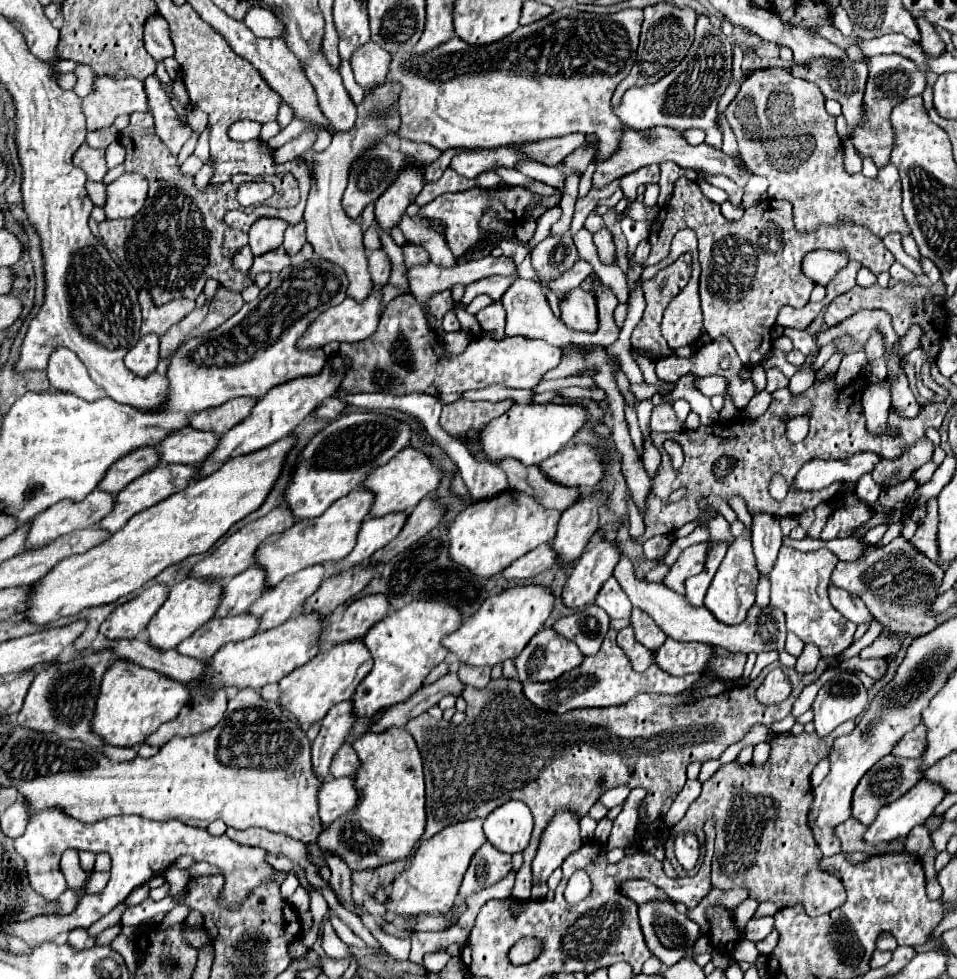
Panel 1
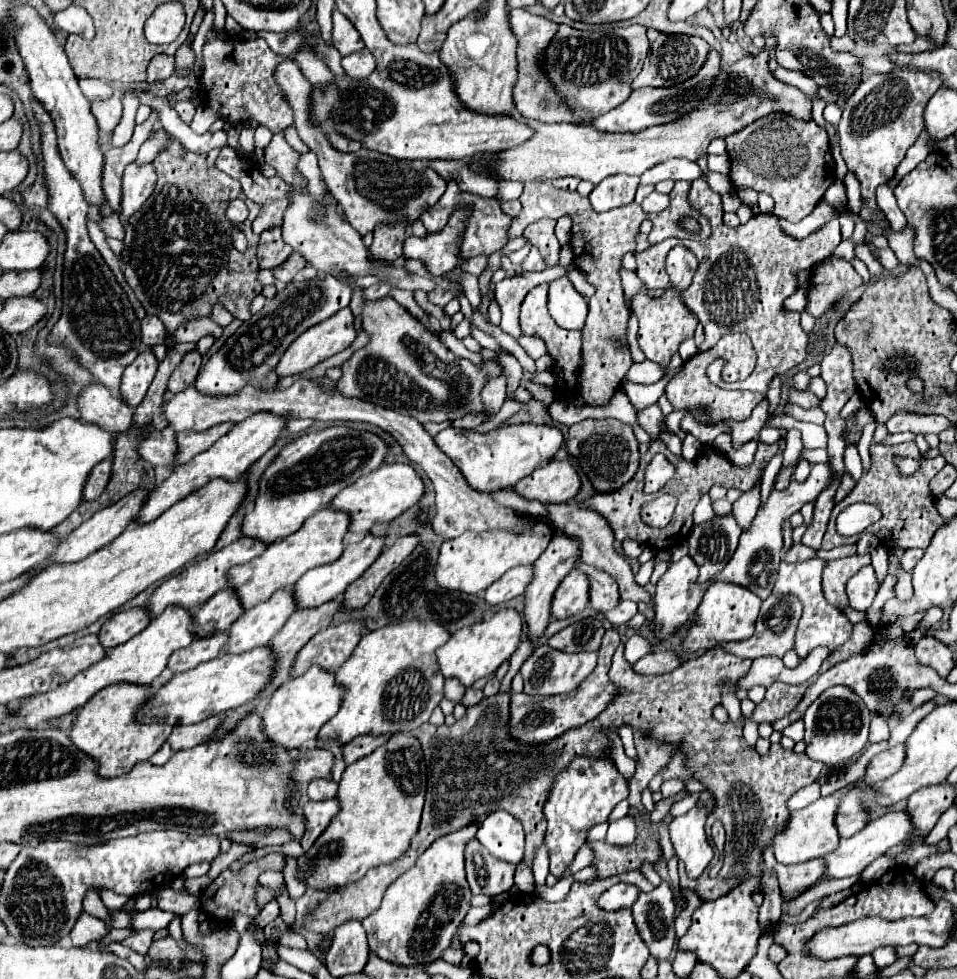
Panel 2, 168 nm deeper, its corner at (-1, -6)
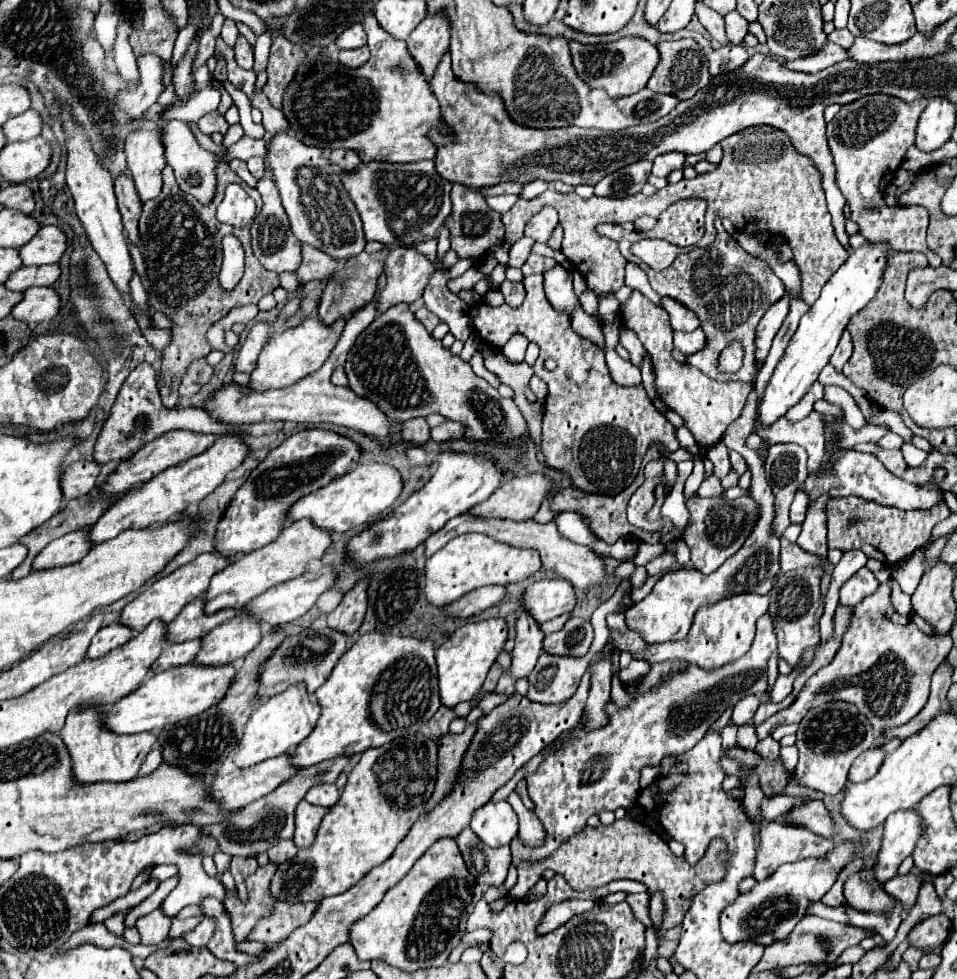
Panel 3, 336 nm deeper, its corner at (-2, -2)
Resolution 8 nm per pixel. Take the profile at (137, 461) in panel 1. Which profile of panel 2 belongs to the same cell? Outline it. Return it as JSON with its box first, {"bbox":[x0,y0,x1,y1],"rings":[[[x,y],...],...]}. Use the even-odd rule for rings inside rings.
{"bbox":[82,460,112,500],"rings":[[[110,460],[98,462],[98,466],[94,466],[94,470],[90,472],[86,486],[82,490],[82,500],[94,500],[94,498],[98,498],[98,494],[102,494],[102,490],[106,488],[106,482],[110,478],[110,466],[112,466]]]}

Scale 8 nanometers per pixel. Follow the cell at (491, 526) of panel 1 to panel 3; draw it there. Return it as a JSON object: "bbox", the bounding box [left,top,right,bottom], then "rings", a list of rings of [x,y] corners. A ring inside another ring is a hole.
{"bbox":[425,532,541,606],"rings":[[[469,532],[453,538],[439,552],[435,552],[427,560],[425,570],[427,570],[425,574],[427,600],[435,606],[441,606],[441,604],[455,602],[463,594],[485,584],[511,584],[511,582],[525,580],[527,576],[533,576],[537,570],[541,570],[541,562],[535,550],[521,550],[497,542],[491,536]]]}

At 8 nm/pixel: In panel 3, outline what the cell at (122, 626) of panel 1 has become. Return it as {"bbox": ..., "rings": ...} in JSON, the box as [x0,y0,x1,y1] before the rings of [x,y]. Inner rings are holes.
{"bbox":[87,622,133,660],"rings":[[[113,622],[109,626],[103,626],[95,634],[95,638],[91,640],[91,646],[87,650],[87,658],[89,660],[99,658],[99,656],[107,654],[109,650],[123,646],[125,642],[131,640],[131,634],[133,634],[133,630],[127,630],[127,626],[123,626],[121,622]]]}

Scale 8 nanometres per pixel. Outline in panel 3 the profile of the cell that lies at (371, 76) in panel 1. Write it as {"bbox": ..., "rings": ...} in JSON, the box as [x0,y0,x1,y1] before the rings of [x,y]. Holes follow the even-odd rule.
{"bbox":[339,48,369,68],"rings":[[[355,48],[355,50],[341,50],[339,54],[339,62],[347,68],[359,68],[369,60],[369,48]]]}

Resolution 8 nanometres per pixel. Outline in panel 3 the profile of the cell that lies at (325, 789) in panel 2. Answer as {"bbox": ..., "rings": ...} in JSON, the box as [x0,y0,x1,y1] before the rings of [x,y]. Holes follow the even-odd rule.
{"bbox":[305,784,339,808],"rings":[[[319,784],[307,792],[305,800],[311,804],[317,804],[317,806],[331,808],[339,800],[339,790],[335,784]]]}

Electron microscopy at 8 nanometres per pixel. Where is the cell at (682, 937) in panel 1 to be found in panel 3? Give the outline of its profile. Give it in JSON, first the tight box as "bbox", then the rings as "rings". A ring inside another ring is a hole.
{"bbox":[627,892,653,928],"rings":[[[641,892],[641,894],[629,894],[627,896],[629,906],[633,908],[633,914],[639,922],[643,922],[647,928],[653,928],[651,918],[649,918],[649,894]]]}

